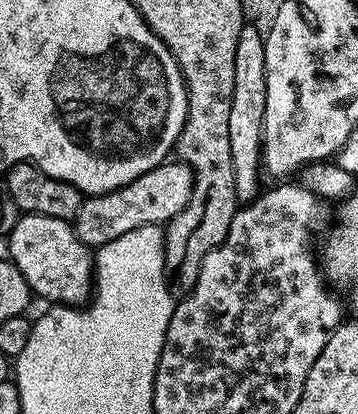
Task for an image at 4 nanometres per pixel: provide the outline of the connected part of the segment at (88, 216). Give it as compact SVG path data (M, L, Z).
M165 160L161 166L150 168L150 172L138 176L138 180L130 180L130 184L122 188L85 197L74 219L78 240L89 248L99 248L126 232L134 232L134 228L168 223L186 208L192 195L192 180L192 170L185 162Z

